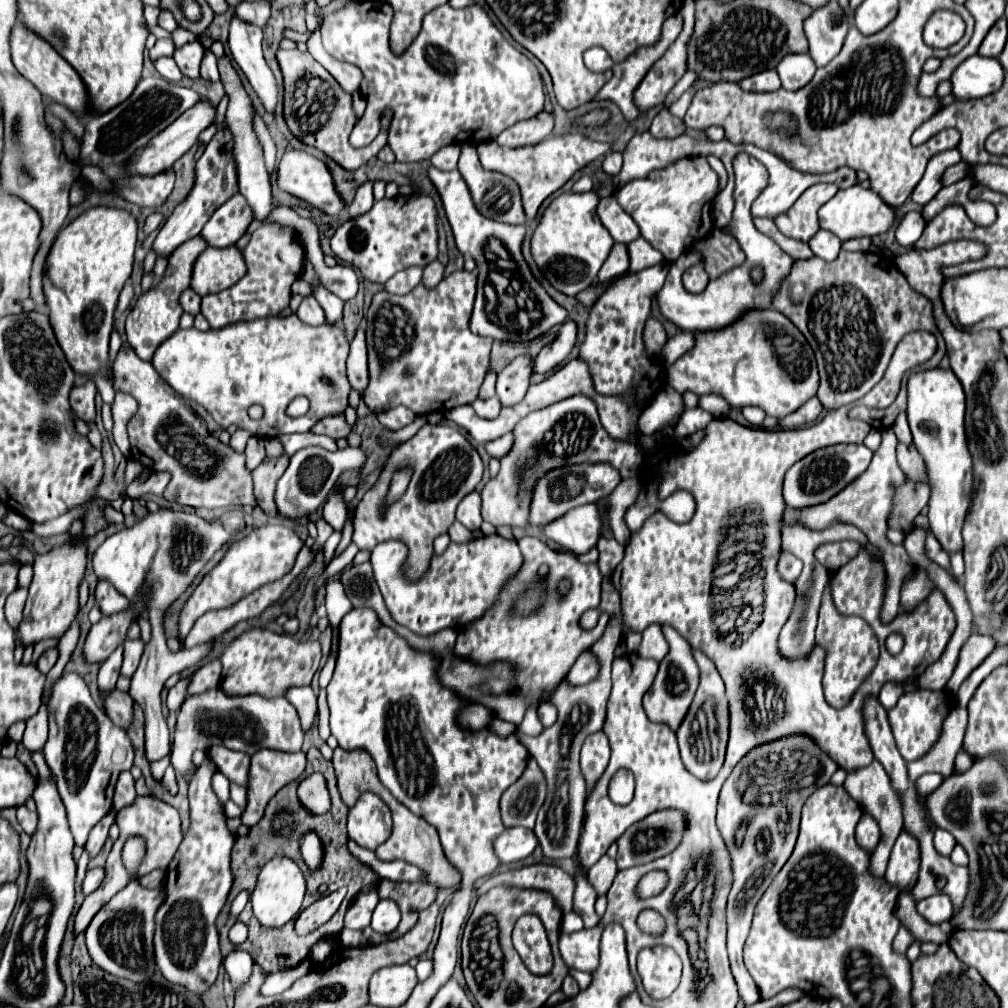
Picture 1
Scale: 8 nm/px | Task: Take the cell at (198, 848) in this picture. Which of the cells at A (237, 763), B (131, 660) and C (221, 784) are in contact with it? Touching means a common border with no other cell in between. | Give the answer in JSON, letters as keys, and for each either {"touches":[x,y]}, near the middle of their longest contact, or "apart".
{"A":{"touches":[213,761]},"B":"apart","C":{"touches":[214,790]}}

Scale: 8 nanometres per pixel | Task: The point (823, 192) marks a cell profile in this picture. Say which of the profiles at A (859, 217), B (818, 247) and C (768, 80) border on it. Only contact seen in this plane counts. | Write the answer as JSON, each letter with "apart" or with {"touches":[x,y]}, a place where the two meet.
{"A":{"touches":[822,206]},"B":{"touches":[812,236]},"C":"apart"}

